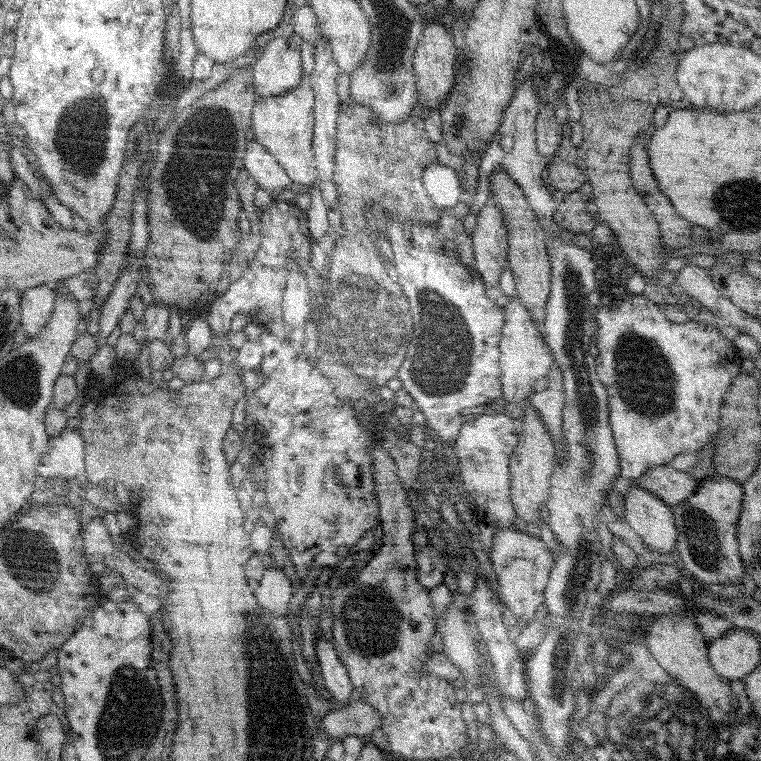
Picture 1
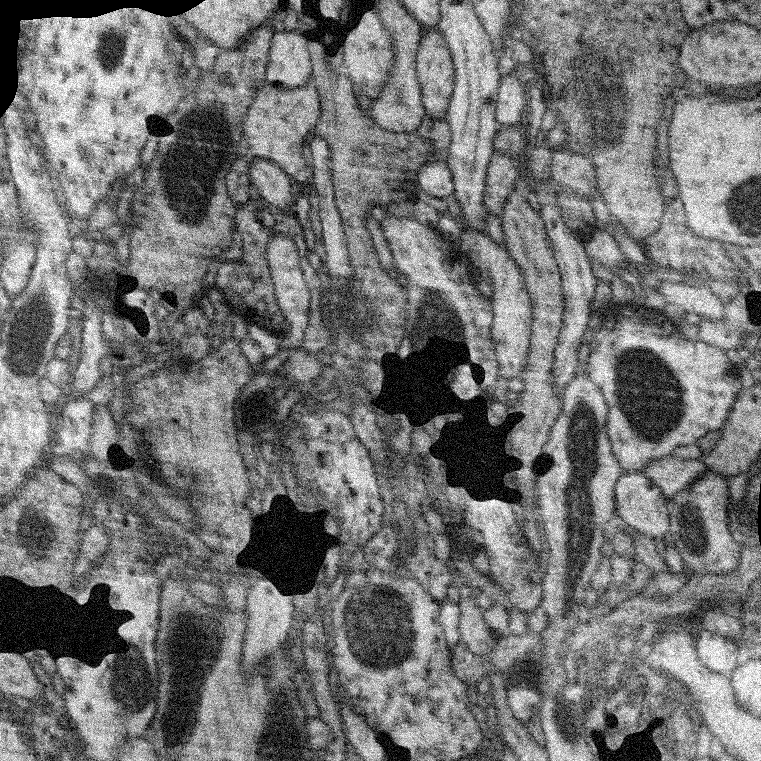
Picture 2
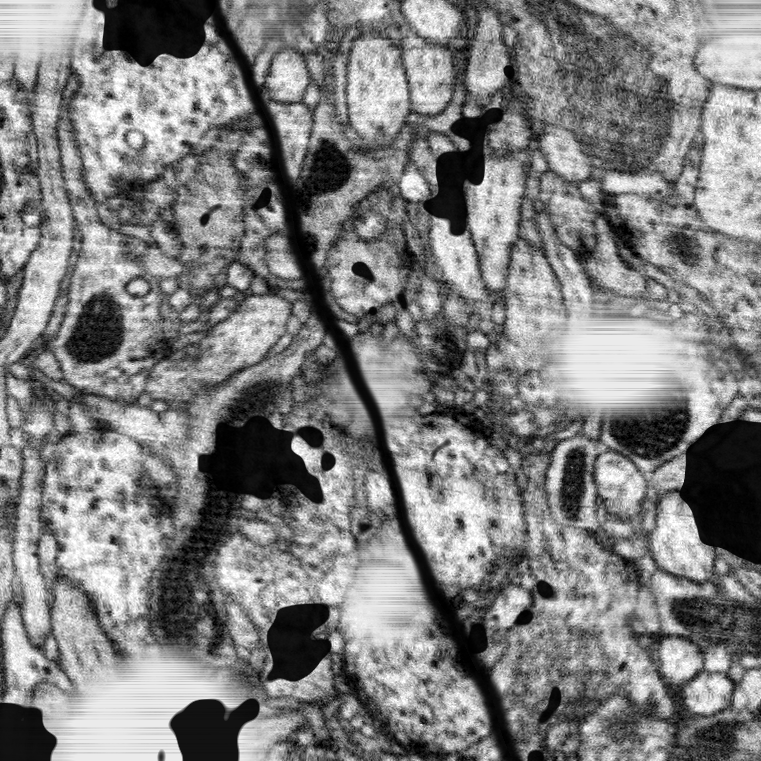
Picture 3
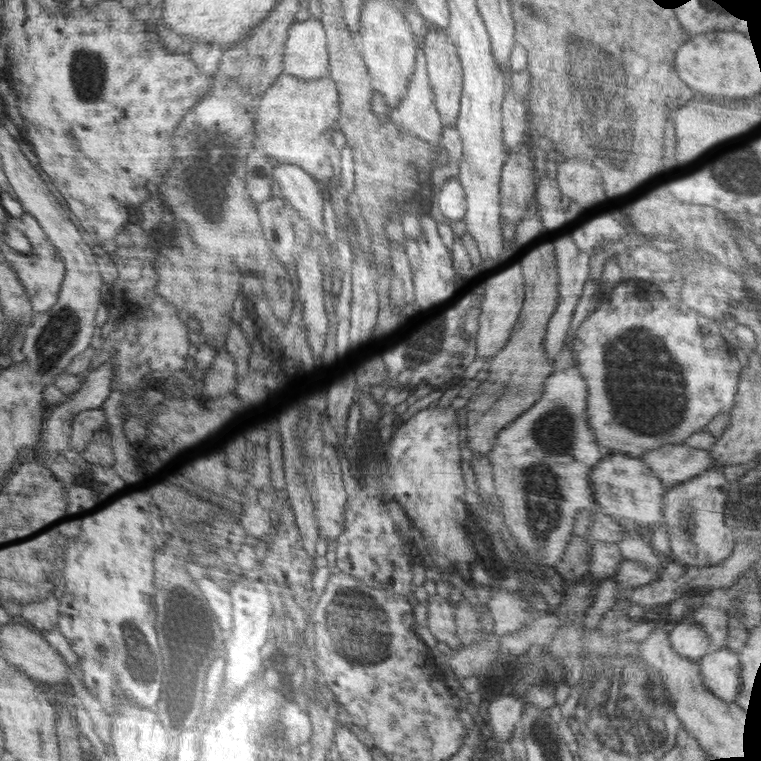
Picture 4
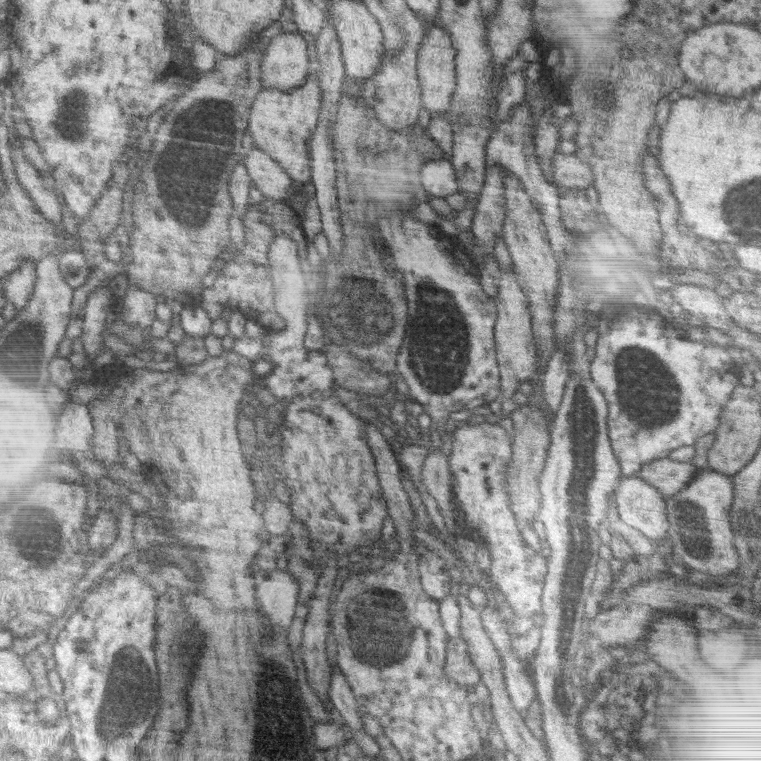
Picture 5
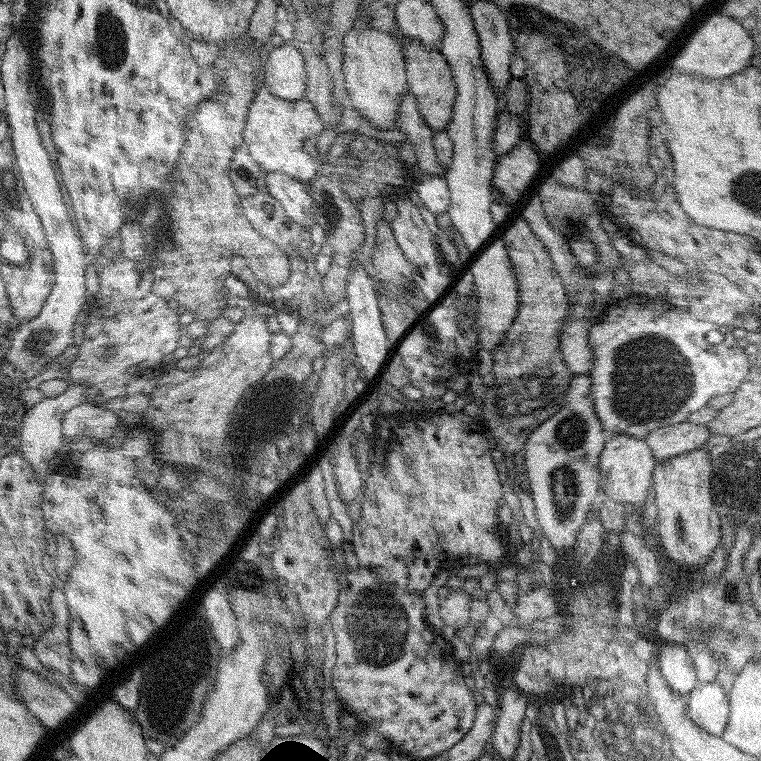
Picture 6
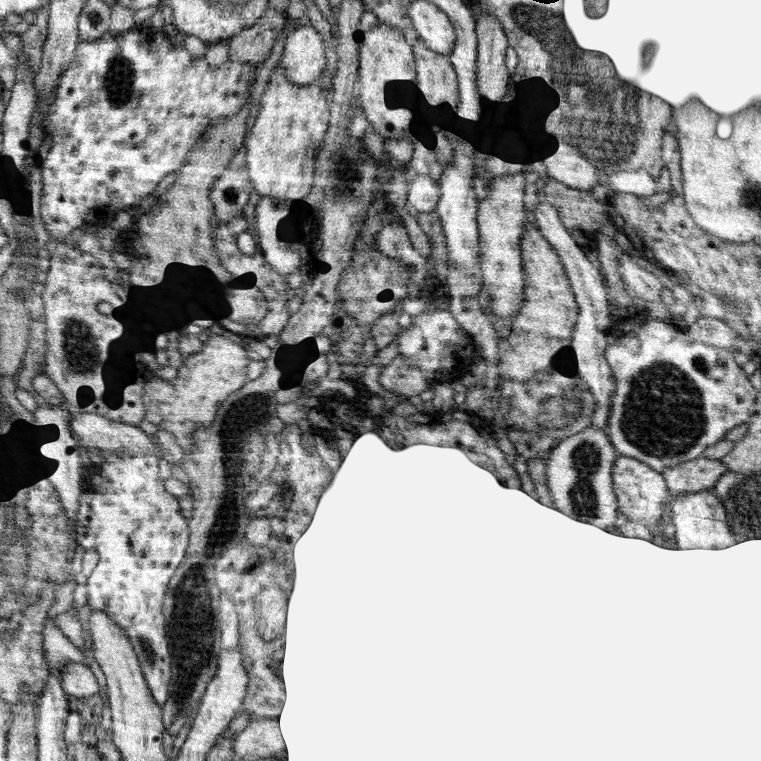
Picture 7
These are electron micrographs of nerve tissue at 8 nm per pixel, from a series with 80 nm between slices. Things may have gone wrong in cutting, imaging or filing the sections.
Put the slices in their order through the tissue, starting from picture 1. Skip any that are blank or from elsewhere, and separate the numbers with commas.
1, 5, 2, 4, 6, 7, 3

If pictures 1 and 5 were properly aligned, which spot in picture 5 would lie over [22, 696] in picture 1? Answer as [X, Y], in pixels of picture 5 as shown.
[19, 679]

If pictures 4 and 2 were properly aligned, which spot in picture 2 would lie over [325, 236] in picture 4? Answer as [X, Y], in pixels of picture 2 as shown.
[300, 228]

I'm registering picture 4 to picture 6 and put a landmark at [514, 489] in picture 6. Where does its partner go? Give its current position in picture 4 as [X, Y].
[481, 484]

